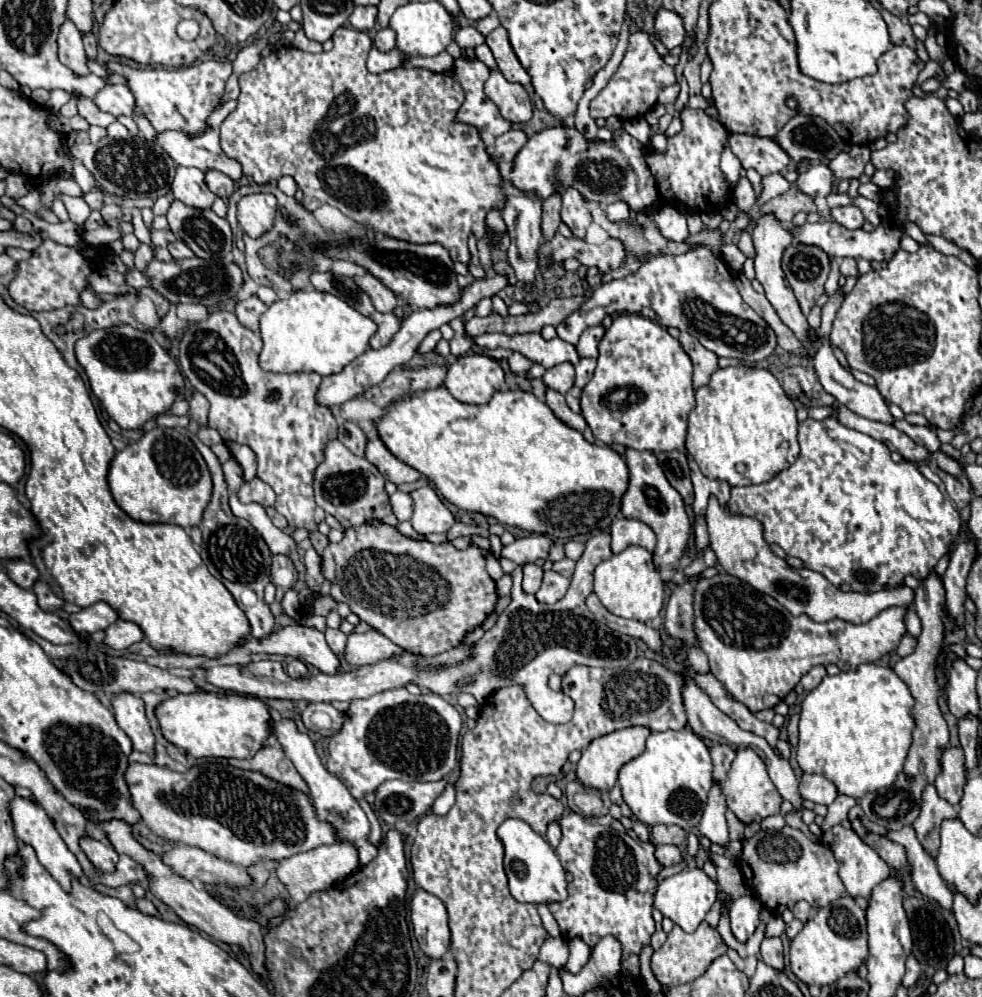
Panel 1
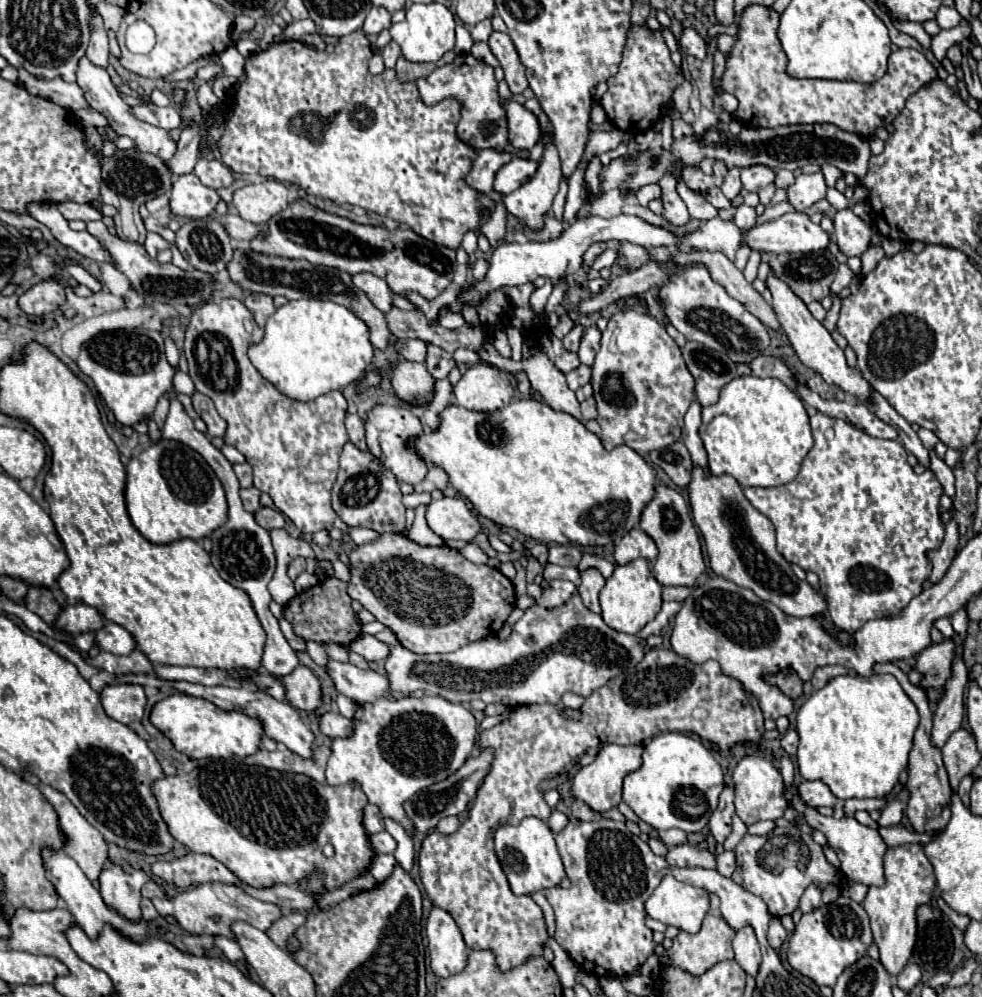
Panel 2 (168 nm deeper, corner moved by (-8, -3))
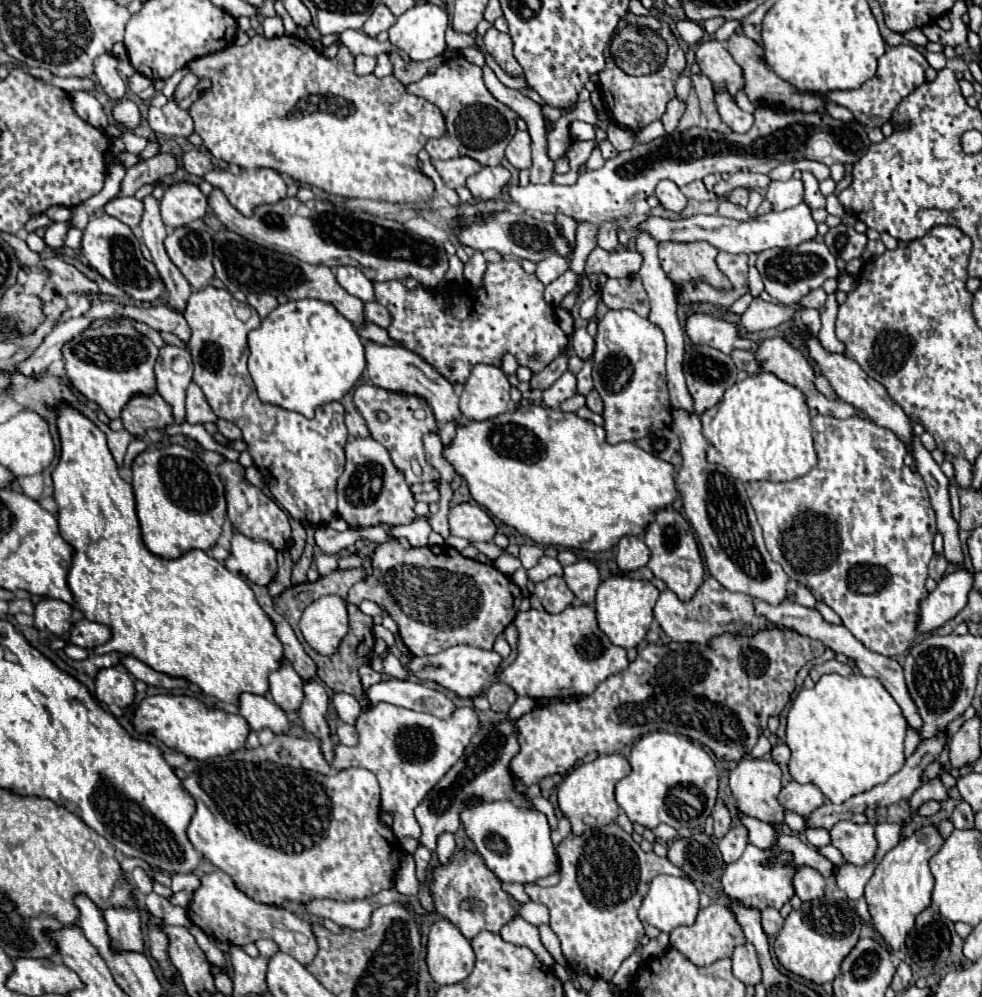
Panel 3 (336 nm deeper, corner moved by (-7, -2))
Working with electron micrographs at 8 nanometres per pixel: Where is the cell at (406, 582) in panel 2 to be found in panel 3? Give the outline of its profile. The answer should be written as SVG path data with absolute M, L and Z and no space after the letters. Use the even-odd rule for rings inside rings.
M396 540L376 546L372 554L370 574L366 574L366 578L354 584L348 592L348 600L352 604L360 604L362 600L376 602L398 624L402 642L414 656L438 654L458 644L470 644L484 650L492 650L494 638L500 632L504 632L504 628L514 620L520 598L522 598L520 588L506 574L498 572L490 564L464 558L458 550L446 544L406 550Z

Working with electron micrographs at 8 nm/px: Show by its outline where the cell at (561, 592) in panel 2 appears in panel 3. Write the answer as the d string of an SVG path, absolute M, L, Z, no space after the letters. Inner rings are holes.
M552 576L544 582L538 582L534 596L542 602L544 610L550 614L558 614L574 602L572 590L566 586L566 580L560 576Z

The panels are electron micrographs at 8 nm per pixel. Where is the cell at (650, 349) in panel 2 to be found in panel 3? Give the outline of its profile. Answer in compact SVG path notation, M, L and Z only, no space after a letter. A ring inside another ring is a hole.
M608 310L598 322L594 352L594 388L604 402L604 430L610 444L636 442L656 428L670 426L666 382L666 342L662 330L632 310Z

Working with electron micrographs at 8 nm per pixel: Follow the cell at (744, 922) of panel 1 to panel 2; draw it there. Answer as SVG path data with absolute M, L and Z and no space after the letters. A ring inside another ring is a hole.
M743 927L743 931L737 931L733 939L733 951L735 951L735 961L739 963L739 967L747 975L757 975L759 963L761 963L761 951L751 927Z

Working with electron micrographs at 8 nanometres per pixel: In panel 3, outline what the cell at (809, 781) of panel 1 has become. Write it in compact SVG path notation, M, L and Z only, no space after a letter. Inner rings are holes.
M788 782L780 790L778 800L782 802L784 808L794 810L800 816L808 816L810 812L814 812L818 806L822 806L826 802L826 798L818 790L818 786L814 786L814 784L798 784L798 782Z

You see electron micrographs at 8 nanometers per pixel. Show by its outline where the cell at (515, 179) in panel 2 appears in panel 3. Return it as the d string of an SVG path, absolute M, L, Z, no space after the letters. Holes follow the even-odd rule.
M484 166L482 172L468 178L466 188L470 188L470 192L480 200L496 200L504 186L510 184L510 178L510 170L504 166Z

